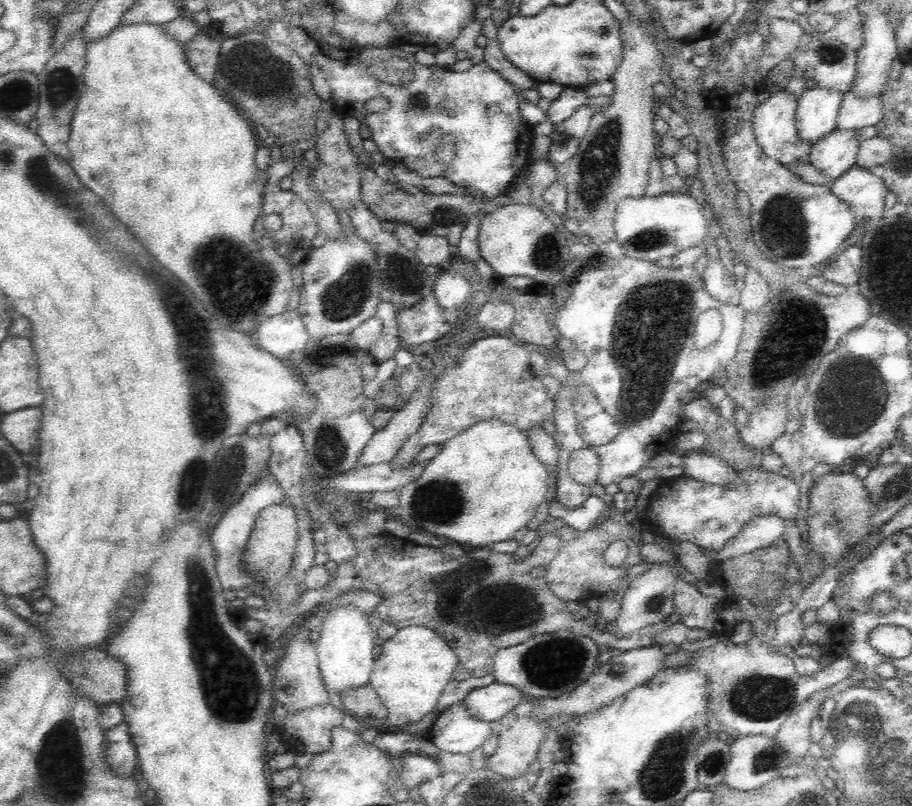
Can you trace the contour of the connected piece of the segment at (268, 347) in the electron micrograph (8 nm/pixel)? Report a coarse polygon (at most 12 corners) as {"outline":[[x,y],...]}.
{"outline":[[297,310],[262,318],[259,349],[284,358],[309,339]]}

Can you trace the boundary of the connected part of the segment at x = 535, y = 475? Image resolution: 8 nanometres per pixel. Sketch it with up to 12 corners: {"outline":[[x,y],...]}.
{"outline":[[496,419],[403,486],[414,531],[492,547],[546,500],[548,468]]}

